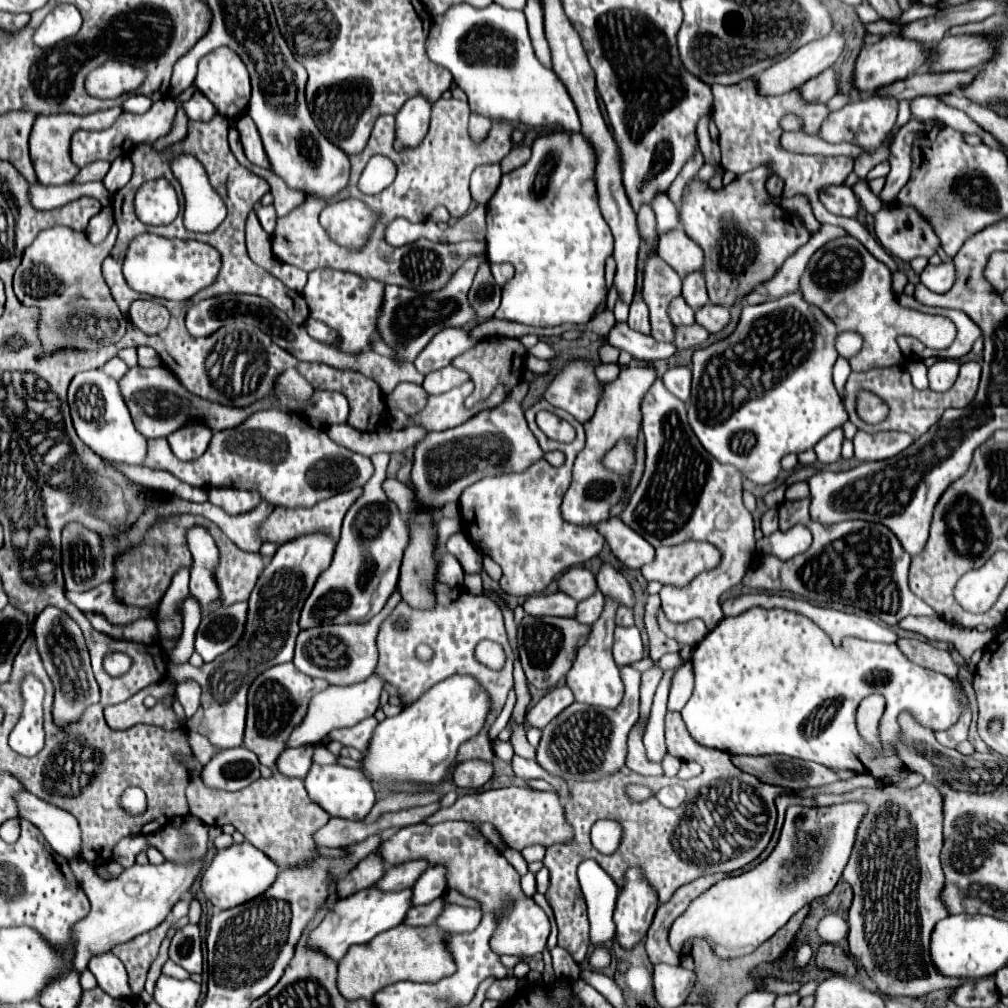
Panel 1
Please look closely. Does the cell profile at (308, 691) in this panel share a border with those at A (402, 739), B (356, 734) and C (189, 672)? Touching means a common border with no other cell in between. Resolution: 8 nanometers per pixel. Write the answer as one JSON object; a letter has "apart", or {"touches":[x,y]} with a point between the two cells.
{"A":"apart","B":"apart","C":{"touches":[247,693]}}

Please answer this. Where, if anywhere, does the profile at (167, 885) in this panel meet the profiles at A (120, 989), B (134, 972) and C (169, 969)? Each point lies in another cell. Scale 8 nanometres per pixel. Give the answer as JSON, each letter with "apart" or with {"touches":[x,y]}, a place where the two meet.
{"A":{"touches":[96,954]},"B":{"touches":[138,935]},"C":"apart"}

